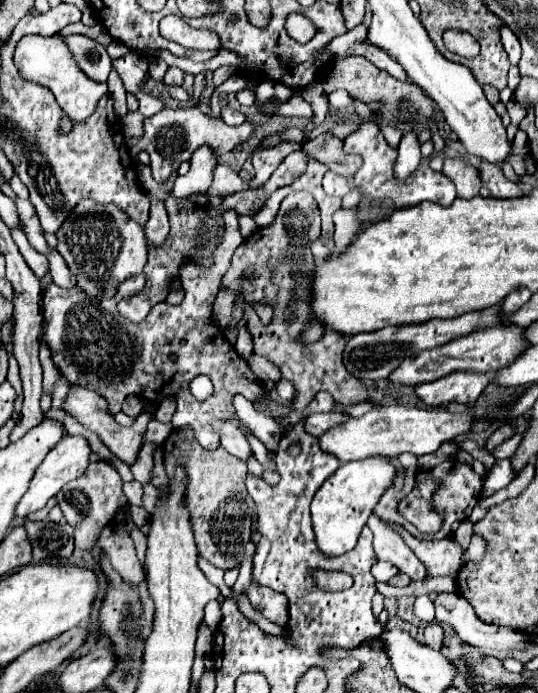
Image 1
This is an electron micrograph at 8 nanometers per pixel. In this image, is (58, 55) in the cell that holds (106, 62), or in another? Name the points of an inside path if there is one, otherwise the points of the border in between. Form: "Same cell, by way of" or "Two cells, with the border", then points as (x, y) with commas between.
Two cells, with the border (65, 38), (69, 50), (72, 51), (73, 58), (78, 62), (80, 69), (90, 79), (105, 83)

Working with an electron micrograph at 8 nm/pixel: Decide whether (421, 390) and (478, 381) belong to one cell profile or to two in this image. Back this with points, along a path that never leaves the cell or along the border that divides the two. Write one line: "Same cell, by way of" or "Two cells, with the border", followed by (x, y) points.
Same cell, by way of (449, 381)

